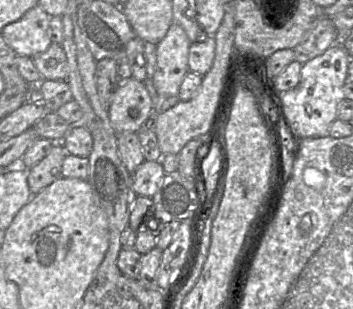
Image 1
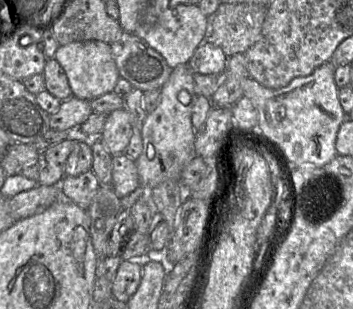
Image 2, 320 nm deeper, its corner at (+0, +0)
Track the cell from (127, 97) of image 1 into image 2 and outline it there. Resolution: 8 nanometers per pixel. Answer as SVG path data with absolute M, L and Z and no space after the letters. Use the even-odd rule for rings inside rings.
M123 107L109 113L99 138L112 156L118 155L125 153L130 141L131 130L131 114Z

